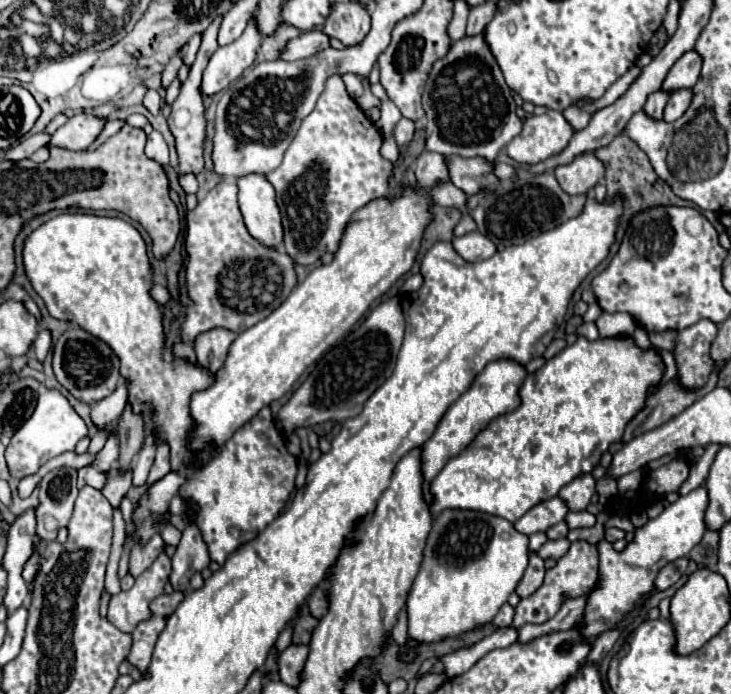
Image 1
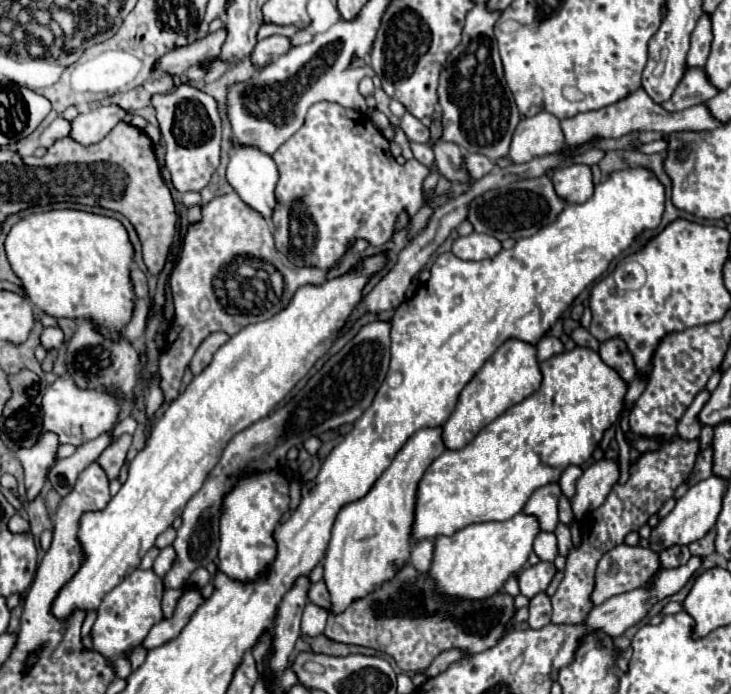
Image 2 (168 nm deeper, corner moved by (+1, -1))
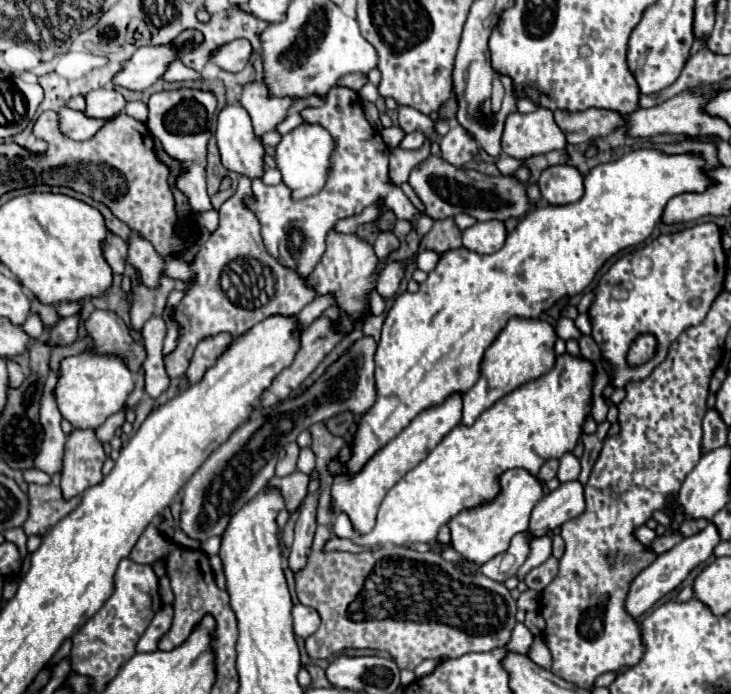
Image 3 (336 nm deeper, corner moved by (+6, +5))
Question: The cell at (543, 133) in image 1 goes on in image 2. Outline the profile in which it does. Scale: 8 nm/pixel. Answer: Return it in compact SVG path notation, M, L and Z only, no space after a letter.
M539 112L537 116L523 118L513 134L509 158L515 164L529 162L537 156L559 152L565 146L561 136L561 122L551 112Z

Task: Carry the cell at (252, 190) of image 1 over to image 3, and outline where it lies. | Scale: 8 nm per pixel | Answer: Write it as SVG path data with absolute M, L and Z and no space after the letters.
M238 102L226 104L220 110L216 142L226 170L250 178L260 178L264 174L262 142L254 136L250 116Z

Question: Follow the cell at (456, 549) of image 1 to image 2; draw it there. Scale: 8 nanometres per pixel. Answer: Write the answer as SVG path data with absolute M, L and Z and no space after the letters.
M517 514L511 520L505 522L481 522L481 524L469 524L461 528L461 532L455 532L453 536L437 536L435 550L433 550L433 562L429 568L429 578L437 584L437 592L441 596L453 596L461 600L485 600L485 596L493 596L493 592L499 592L509 576L515 576L523 564L527 562L531 550L533 550L533 538L539 534L539 524L533 516Z

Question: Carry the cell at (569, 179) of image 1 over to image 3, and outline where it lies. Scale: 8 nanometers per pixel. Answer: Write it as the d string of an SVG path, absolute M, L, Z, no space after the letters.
M568 164L546 168L538 178L538 186L540 186L542 198L552 206L578 202L584 194L582 174Z

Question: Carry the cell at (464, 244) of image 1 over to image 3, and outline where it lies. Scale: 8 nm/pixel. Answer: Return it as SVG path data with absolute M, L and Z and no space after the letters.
M476 222L462 232L464 248L478 254L492 254L504 246L506 226L504 222Z

